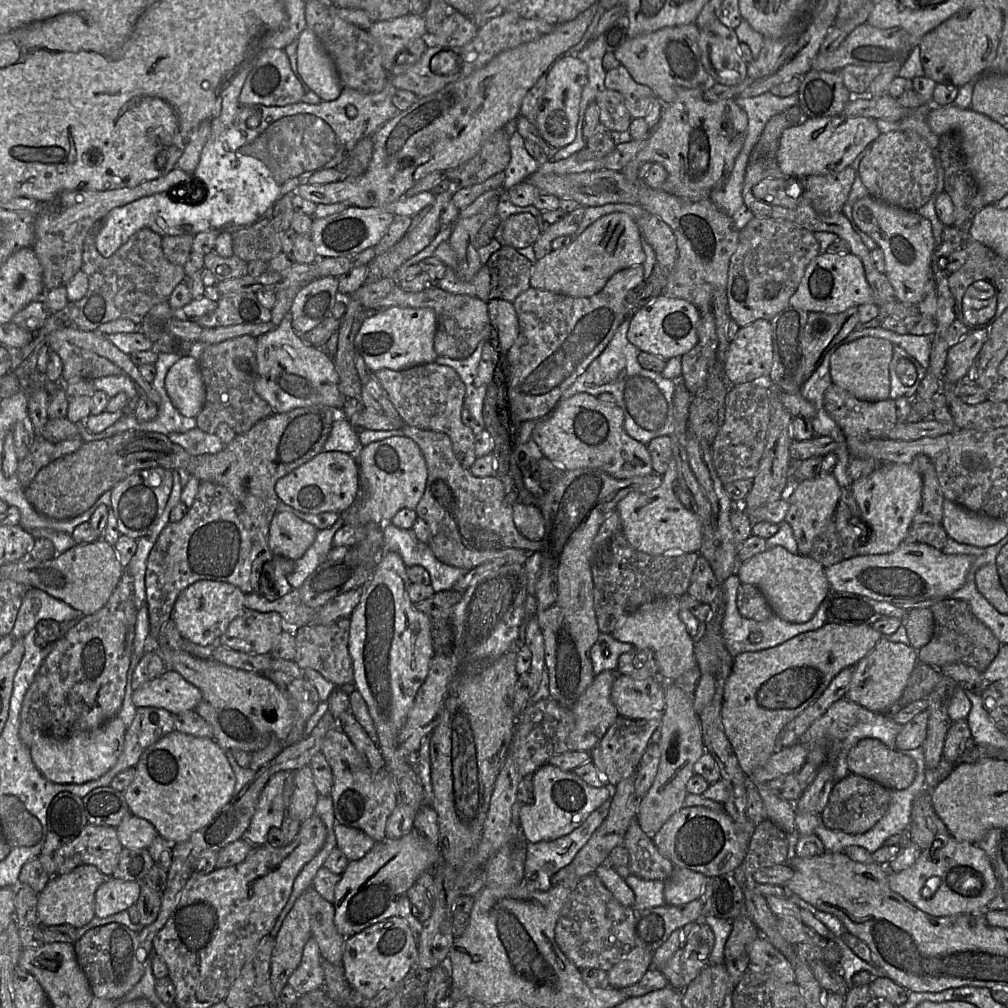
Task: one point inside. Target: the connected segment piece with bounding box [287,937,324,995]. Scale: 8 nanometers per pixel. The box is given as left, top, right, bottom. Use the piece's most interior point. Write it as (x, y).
(309, 976)

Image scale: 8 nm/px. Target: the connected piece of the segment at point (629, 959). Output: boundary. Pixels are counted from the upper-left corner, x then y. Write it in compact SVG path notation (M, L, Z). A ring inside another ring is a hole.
M634 947L607 971L610 987L621 990L637 983L652 968L653 955L644 948Z

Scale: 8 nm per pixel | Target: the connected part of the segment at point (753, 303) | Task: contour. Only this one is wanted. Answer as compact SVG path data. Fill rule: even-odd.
M754 217L739 231L738 246L730 258L727 299L731 319L745 327L758 319L771 321L790 307L790 298L797 291L806 267L820 253L814 232L787 220ZM772 282L779 283L781 289L775 297L768 297L766 286Z

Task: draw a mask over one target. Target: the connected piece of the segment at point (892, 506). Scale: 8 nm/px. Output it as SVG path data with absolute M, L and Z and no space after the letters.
M882 464L869 476L852 482L851 493L861 511L862 517L871 529L868 542L857 549L858 556L882 555L897 549L906 538L913 518L922 499L923 476L912 464Z

